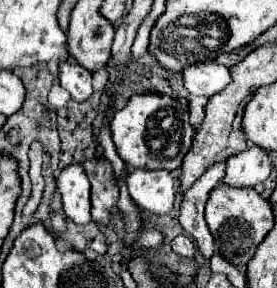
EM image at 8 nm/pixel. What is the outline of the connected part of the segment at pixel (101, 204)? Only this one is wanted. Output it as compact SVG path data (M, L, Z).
M91 158L81 162L85 174L91 182L91 216L93 220L107 224L111 214L109 210L117 206L119 188L113 182L113 168L107 158Z

